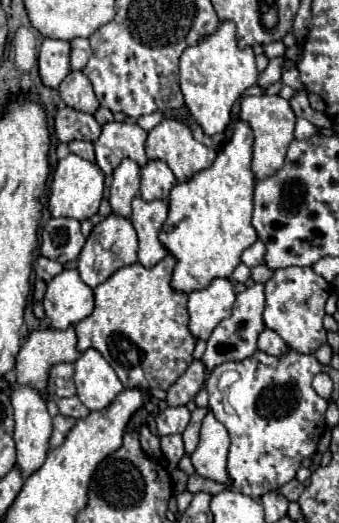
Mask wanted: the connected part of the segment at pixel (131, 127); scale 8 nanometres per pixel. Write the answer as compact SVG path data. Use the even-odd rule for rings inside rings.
M132 122L104 124L100 138L94 142L96 162L104 170L104 174L112 176L112 170L124 158L132 158L134 162L138 162L138 166L144 166L144 162L148 162L144 152L146 136L148 132Z

